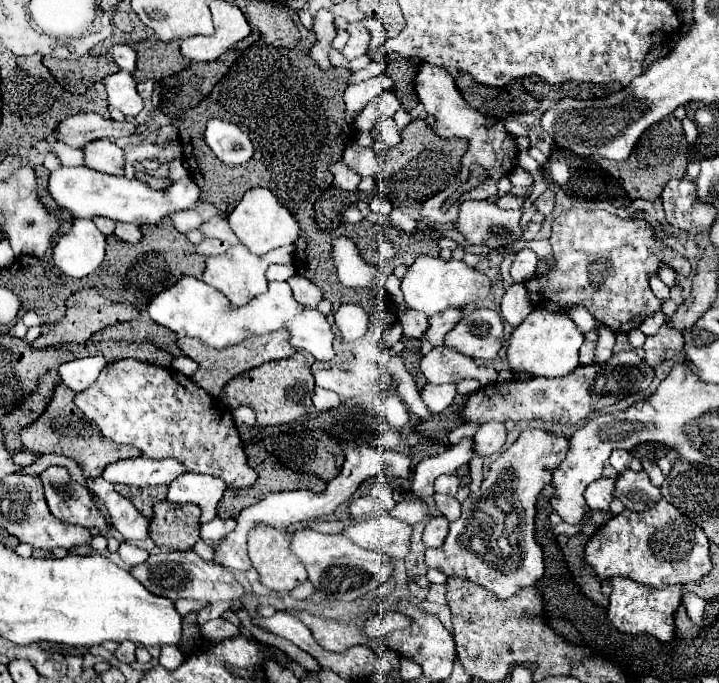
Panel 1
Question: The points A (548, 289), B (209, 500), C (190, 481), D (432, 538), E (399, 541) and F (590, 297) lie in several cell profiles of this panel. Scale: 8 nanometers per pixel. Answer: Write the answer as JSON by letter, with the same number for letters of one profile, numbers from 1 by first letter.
{"A":1,"B":2,"C":2,"D":3,"E":4,"F":1}

